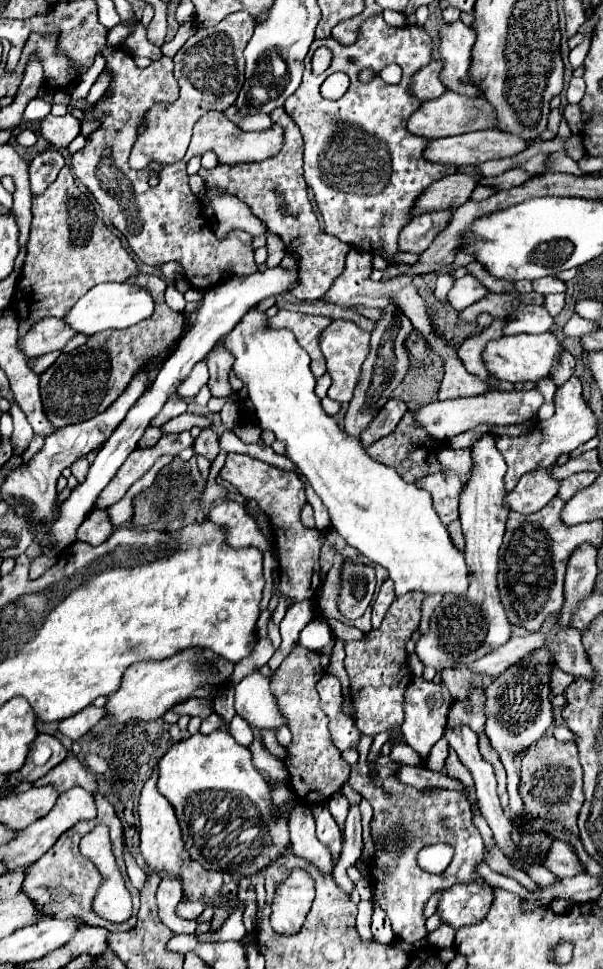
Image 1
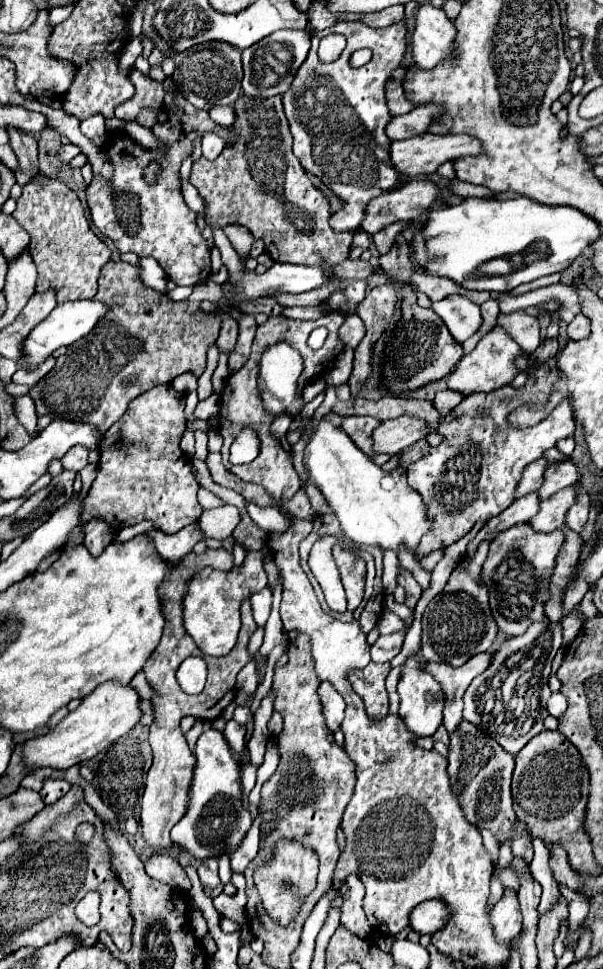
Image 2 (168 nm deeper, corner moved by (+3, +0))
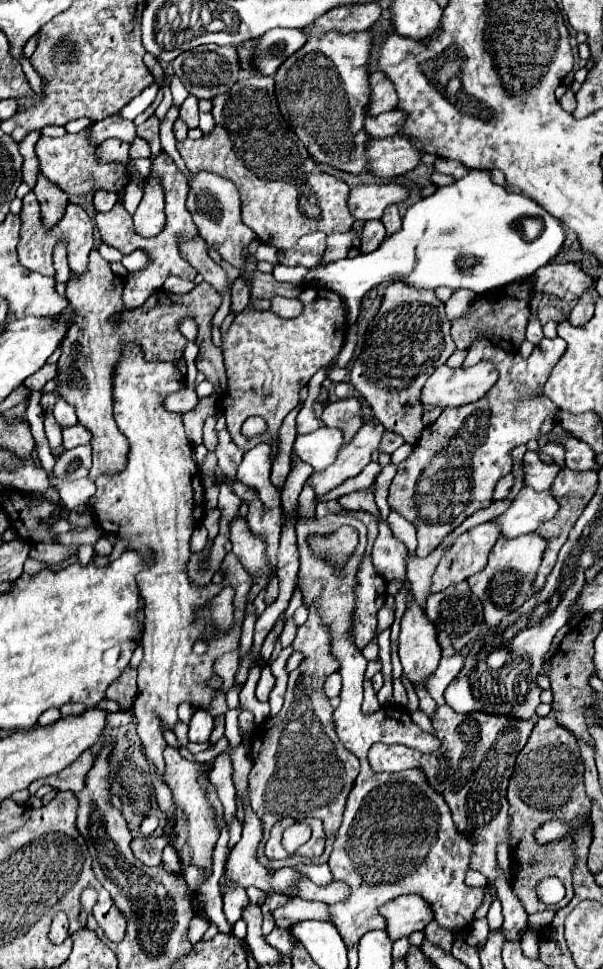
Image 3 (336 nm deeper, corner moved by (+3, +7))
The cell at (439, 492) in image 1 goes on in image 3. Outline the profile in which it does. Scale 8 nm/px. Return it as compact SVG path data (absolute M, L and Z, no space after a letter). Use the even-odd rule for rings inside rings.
M560 337L542 339L528 359L522 359L518 353L516 355L506 353L488 343L488 339L478 339L470 347L464 359L464 367L476 365L480 361L492 361L492 365L498 371L498 381L480 401L462 407L444 409L436 419L436 423L424 429L424 435L420 435L420 441L414 445L412 455L398 465L398 473L390 485L390 495L388 495L390 507L400 515L404 515L410 523L414 523L418 531L418 547L416 547L418 557L428 557L442 543L446 535L450 535L458 525L462 525L464 519L468 519L478 509L490 507L498 479L512 471L512 449L522 443L528 443L530 439L540 437L542 421L550 413L558 413L558 407L548 397L540 395L540 389L546 383L552 367L564 355L564 349L566 343Z

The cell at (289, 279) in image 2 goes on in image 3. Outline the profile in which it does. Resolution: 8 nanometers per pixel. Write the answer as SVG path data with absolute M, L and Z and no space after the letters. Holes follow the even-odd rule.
M468 171L468 175L456 179L452 185L438 187L432 195L410 205L402 217L400 231L386 235L376 251L352 259L346 257L326 267L316 265L304 277L304 283L320 283L336 291L344 299L348 323L356 323L364 295L380 283L402 281L410 287L430 291L438 287L492 291L512 281L526 279L536 269L544 267L558 255L564 239L564 223L554 219L530 197L510 193L492 183L490 171ZM502 213L506 213L506 229ZM524 219L538 219L542 225L540 233L530 241L526 241L522 227Z

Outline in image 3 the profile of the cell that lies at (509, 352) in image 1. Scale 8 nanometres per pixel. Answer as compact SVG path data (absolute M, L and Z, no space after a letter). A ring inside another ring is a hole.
M488 361L468 369L450 369L440 365L422 387L422 411L430 411L432 407L458 407L474 403L490 391L496 377L496 369Z

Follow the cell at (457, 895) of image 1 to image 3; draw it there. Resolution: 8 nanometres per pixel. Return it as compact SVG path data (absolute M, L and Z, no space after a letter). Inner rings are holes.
M420 895L396 897L388 901L388 905L384 903L384 907L380 907L380 915L384 915L386 933L392 941L422 931L434 919L430 905L420 899Z

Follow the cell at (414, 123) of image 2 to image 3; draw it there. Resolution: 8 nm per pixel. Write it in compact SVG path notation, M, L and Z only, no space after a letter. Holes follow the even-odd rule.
M394 109L388 113L376 115L376 117L366 117L364 119L364 131L372 139L384 139L384 137L396 135L402 123L404 123L404 113Z

